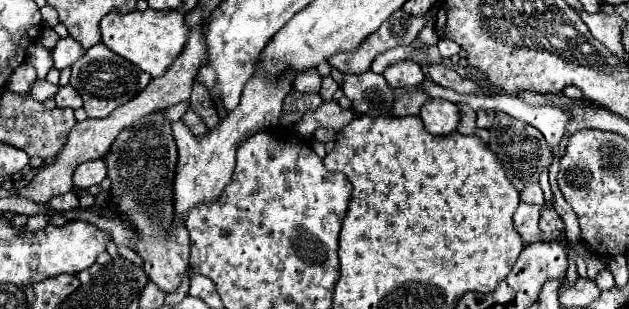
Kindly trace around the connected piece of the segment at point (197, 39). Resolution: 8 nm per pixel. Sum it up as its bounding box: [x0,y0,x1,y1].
[19,23,207,203]

